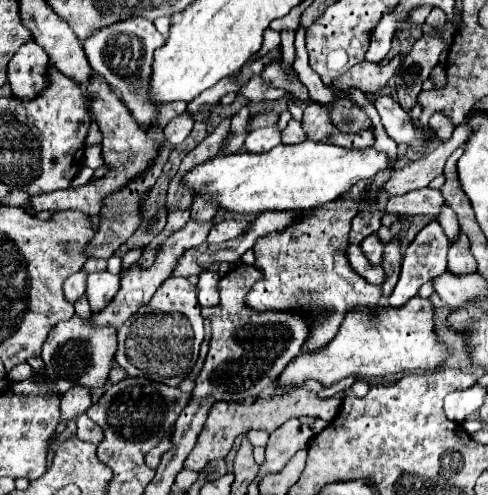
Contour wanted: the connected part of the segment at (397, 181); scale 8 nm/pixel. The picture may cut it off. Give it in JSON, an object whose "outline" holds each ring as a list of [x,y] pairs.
{"outline":[[[460,124],[454,128],[454,134],[448,142],[444,144],[436,144],[428,154],[420,156],[414,162],[408,162],[404,168],[396,170],[392,174],[392,178],[384,184],[386,192],[390,196],[400,196],[404,192],[416,190],[416,188],[424,188],[428,186],[436,176],[442,174],[444,170],[444,162],[448,160],[448,156],[458,148],[464,146],[464,142],[468,140],[470,128],[468,124]]]}

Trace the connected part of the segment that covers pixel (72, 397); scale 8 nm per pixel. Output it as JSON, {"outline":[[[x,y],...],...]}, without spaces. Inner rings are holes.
{"outline":[[[72,386],[64,398],[62,398],[62,420],[60,420],[60,428],[56,430],[56,436],[64,430],[64,424],[74,420],[78,414],[86,412],[86,408],[92,406],[92,392],[86,386]]]}

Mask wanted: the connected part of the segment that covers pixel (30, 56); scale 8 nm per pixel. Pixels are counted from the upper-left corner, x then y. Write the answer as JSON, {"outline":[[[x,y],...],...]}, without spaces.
{"outline":[[[34,40],[22,44],[8,62],[8,82],[14,96],[30,98],[40,92],[48,84],[46,64],[48,54],[44,52],[44,48],[40,48]]]}

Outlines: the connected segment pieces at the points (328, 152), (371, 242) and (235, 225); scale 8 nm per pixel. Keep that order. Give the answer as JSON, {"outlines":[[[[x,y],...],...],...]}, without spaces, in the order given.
{"outlines":[[[[306,140],[292,146],[280,144],[272,148],[272,152],[264,152],[264,154],[248,154],[248,152],[218,154],[206,160],[204,164],[198,164],[192,170],[188,170],[182,176],[182,184],[192,192],[192,198],[214,202],[218,204],[218,210],[242,216],[242,214],[262,214],[268,210],[310,210],[314,206],[322,206],[346,194],[356,182],[364,178],[372,178],[378,170],[384,170],[384,168],[388,168],[388,156],[374,148],[348,150],[334,144]]],[[[376,234],[366,236],[366,238],[362,240],[360,248],[362,248],[364,256],[368,258],[368,262],[370,262],[372,266],[378,266],[378,264],[382,262],[382,250],[384,250],[384,246],[382,246],[382,242],[378,240],[378,236],[376,236]]],[[[240,218],[220,220],[218,224],[212,226],[212,232],[208,234],[208,244],[220,244],[220,242],[226,242],[226,240],[234,240],[236,236],[246,232],[246,228],[250,224],[252,222],[246,222],[246,220],[240,220]]]]}

